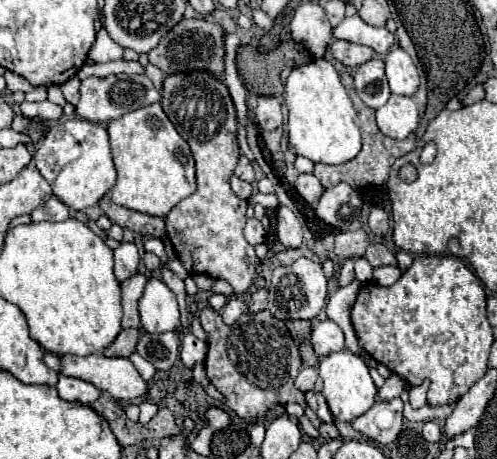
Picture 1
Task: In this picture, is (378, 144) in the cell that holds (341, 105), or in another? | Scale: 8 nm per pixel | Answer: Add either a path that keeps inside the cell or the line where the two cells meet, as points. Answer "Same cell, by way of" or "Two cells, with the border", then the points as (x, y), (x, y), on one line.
Two cells, with the border (354, 159), (362, 148), (361, 129), (357, 121), (356, 108), (347, 94), (346, 88), (342, 85), (340, 78)

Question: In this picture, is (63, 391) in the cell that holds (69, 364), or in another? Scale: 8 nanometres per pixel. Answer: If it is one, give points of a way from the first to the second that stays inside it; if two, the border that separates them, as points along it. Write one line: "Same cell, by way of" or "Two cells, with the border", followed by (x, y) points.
Two cells, with the border (59, 376), (65, 375), (82, 379), (82, 381), (88, 381), (88, 383), (92, 383), (101, 392)

